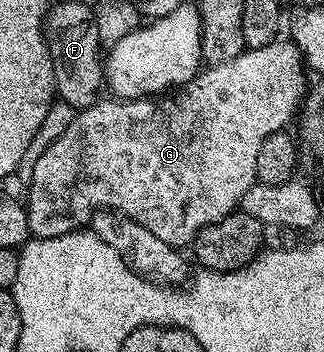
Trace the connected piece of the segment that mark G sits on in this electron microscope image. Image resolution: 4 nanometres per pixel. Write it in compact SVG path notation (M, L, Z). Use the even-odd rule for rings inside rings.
M279 38L273 44L263 48L246 48L240 55L228 62L199 71L198 75L193 76L177 95L166 94L161 98L144 100L102 98L92 106L75 111L72 122L66 127L64 134L60 134L60 138L56 138L56 142L52 142L52 146L48 150L44 150L44 154L40 154L38 161L29 169L30 202L28 201L26 212L31 233L38 238L52 238L60 234L77 232L83 226L91 223L95 212L113 210L140 222L140 226L146 226L148 230L152 230L152 234L156 234L156 238L168 242L168 246L182 250L185 249L185 244L186 247L193 245L195 234L204 230L204 226L212 226L212 222L220 222L220 218L224 218L239 207L244 194L248 194L250 187L257 181L256 154L260 154L260 146L263 144L264 138L268 138L268 134L283 131L287 127L286 123L293 114L295 117L303 103L308 91L307 69L304 67L302 52L298 49L297 44L285 39Z

